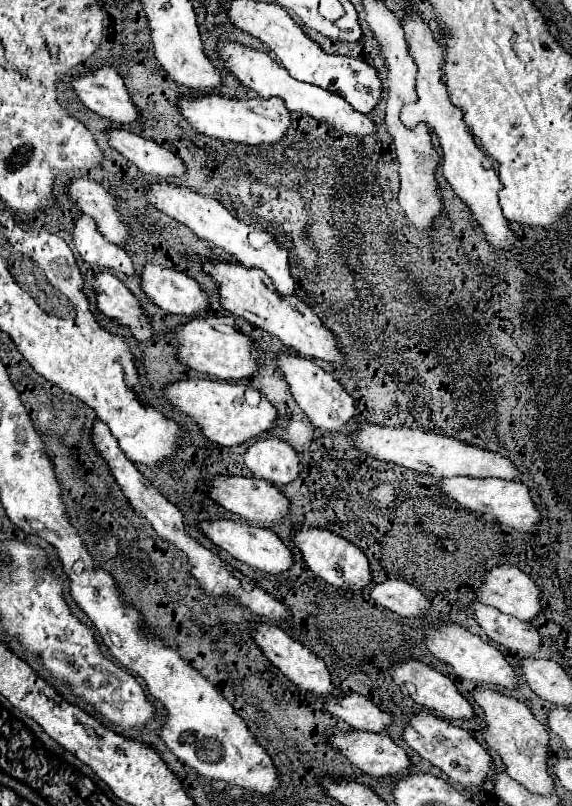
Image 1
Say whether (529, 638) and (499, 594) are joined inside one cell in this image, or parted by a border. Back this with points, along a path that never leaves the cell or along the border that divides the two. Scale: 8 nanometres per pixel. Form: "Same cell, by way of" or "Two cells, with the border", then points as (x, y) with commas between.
Two cells, with the border (474, 600), (481, 602), (483, 605), (494, 607), (495, 609), (501, 611), (501, 613), (506, 613), (507, 615), (520, 619), (521, 621), (533, 623)

